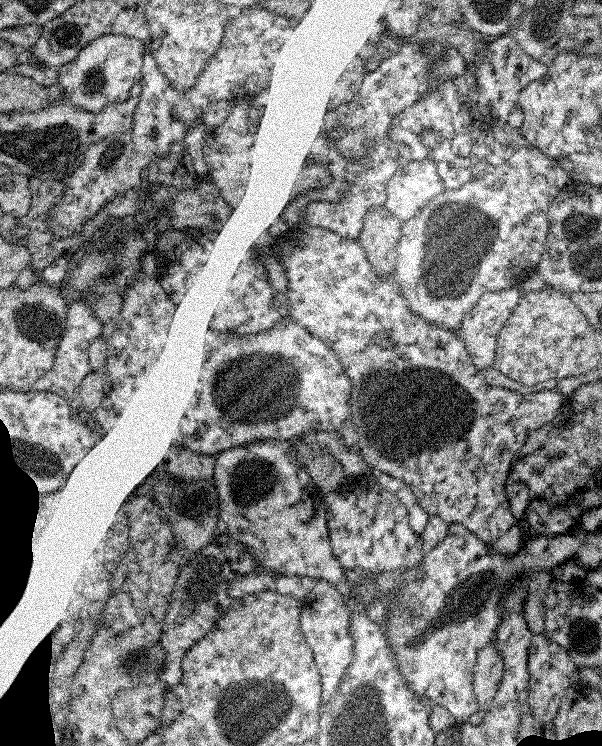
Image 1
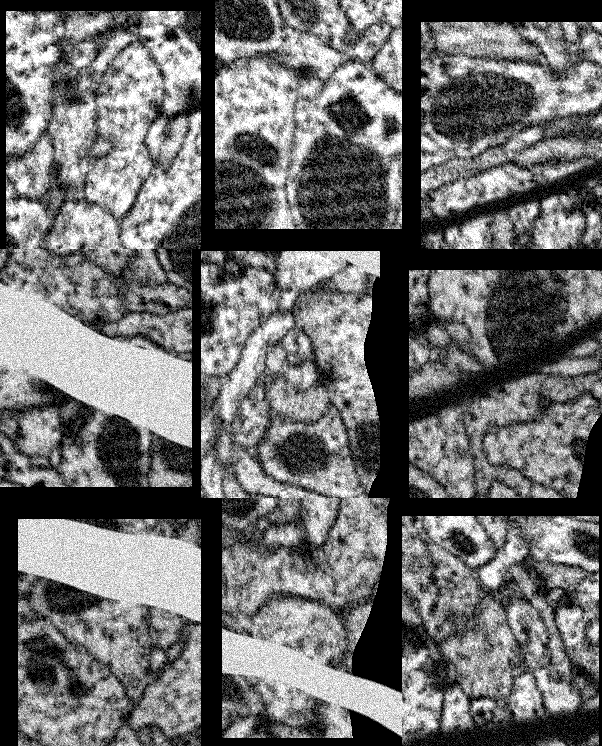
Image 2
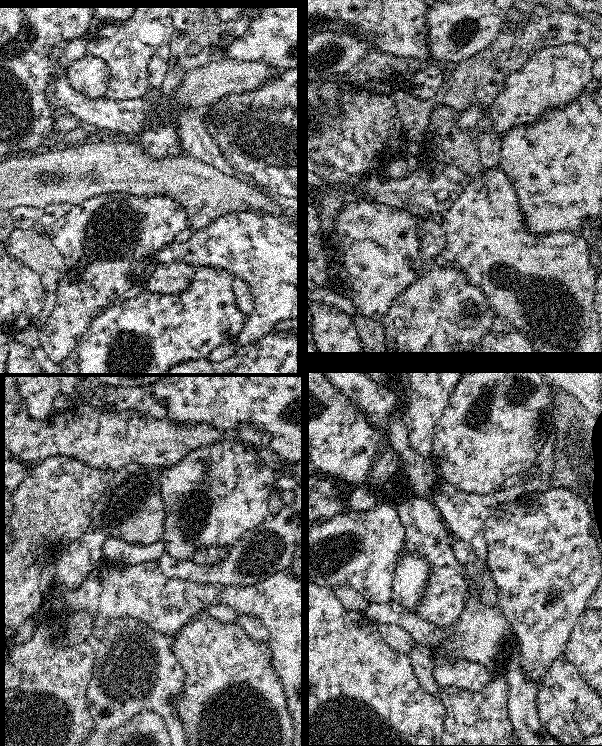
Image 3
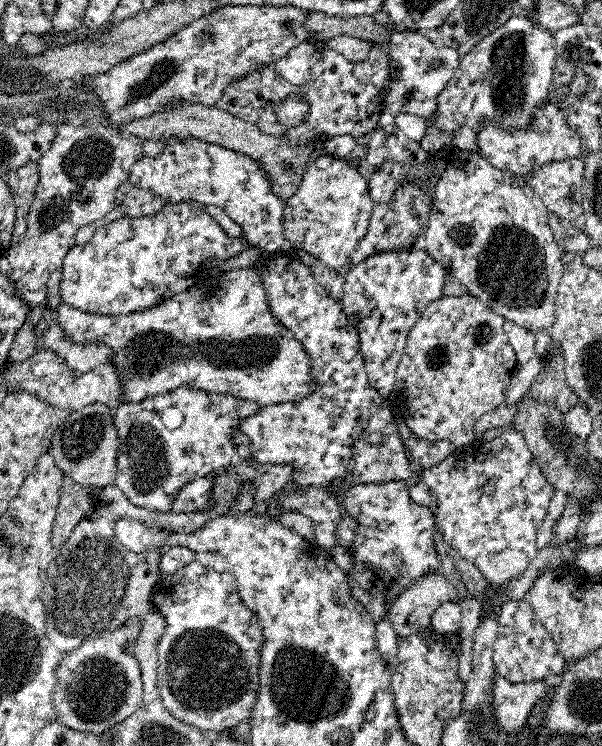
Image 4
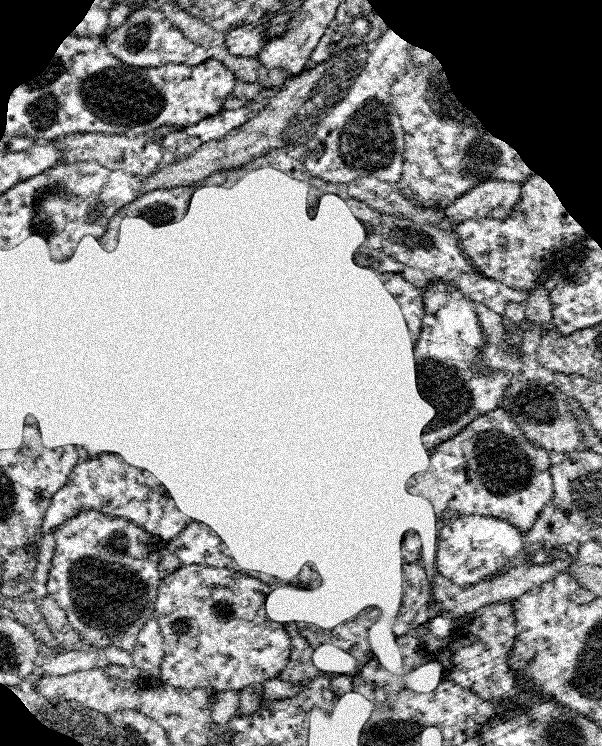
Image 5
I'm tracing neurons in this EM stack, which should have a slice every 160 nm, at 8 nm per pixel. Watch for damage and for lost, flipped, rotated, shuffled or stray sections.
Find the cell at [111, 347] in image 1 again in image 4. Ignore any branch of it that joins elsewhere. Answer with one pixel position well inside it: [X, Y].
[221, 338]

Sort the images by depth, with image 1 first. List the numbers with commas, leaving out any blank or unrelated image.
1, 5, 4, 3, 2

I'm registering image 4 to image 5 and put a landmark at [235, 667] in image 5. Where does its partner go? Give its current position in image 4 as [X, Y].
[475, 402]

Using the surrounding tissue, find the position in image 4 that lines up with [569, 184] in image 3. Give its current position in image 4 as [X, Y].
[534, 148]

